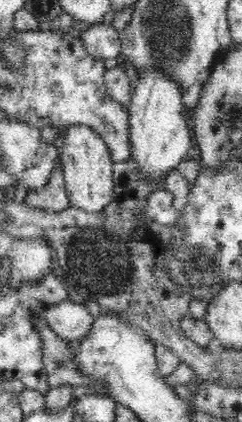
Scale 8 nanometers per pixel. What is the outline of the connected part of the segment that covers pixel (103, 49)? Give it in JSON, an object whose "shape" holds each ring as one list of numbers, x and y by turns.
{"shape":[[101,22,92,23,85,30,80,30,78,38,83,42,88,54,94,55,99,59,116,58,121,52,121,40,118,31,112,24,104,24]]}

